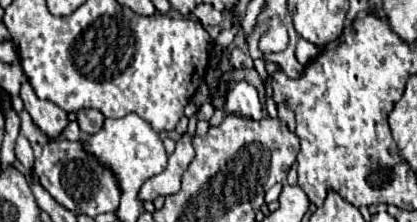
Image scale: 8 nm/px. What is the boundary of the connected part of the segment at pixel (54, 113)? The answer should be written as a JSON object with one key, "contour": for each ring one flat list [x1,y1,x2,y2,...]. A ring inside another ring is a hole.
{"contour":[[25,81,21,85,21,99,23,99,25,109,29,111,33,123,41,129,43,135,47,135,49,139,57,139,63,133,63,129,69,123,67,113,51,101,41,101,35,95,35,91,31,89,29,81]]}

